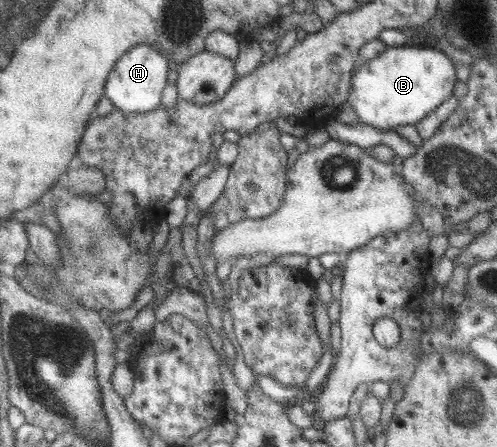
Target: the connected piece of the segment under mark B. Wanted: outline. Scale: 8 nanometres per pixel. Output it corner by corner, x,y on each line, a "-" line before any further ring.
430,45
386,46
377,57
363,62
359,69
353,70
346,101
365,125
382,130
391,130
396,125
415,125
452,94
456,80
454,64
445,53

